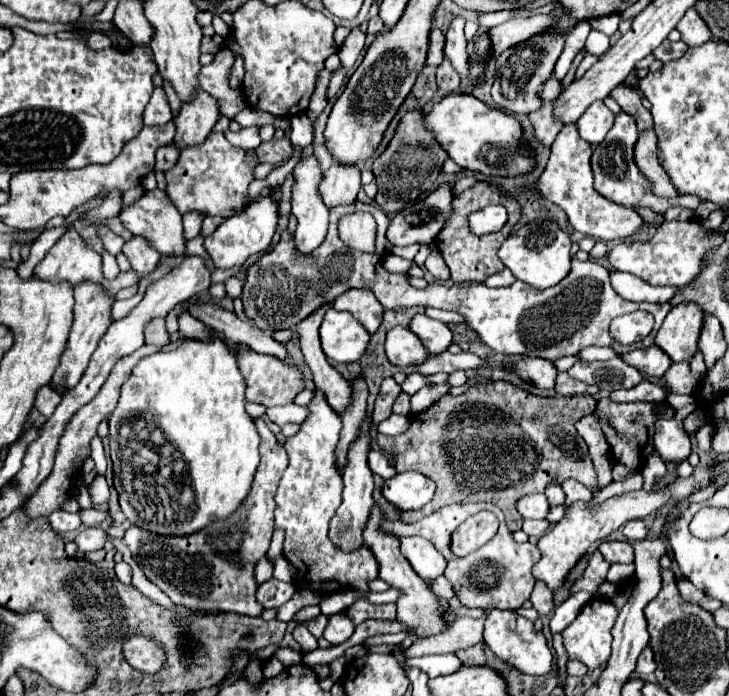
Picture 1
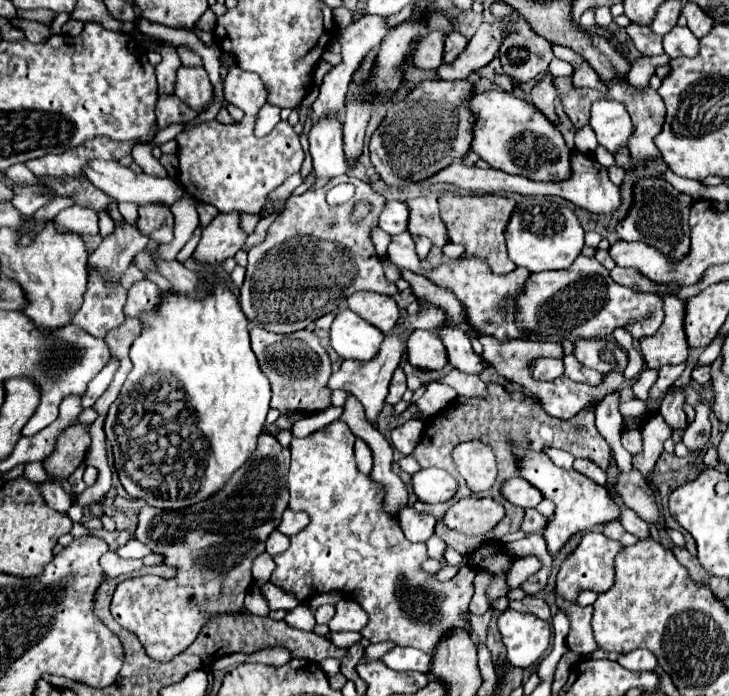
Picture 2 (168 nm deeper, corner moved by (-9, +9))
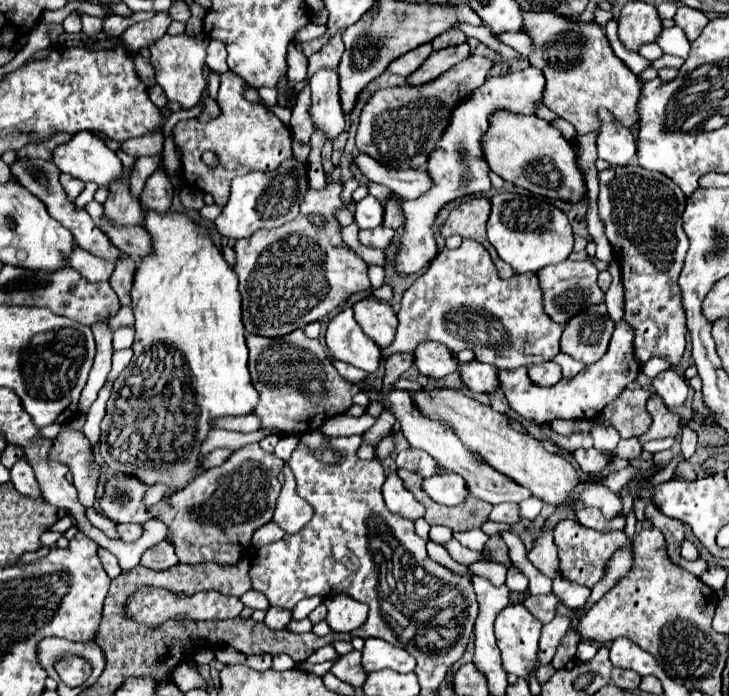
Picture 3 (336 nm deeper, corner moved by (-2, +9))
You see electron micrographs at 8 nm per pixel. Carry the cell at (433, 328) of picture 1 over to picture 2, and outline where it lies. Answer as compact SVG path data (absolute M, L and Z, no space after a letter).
M444 328L440 334L440 340L444 342L446 350L448 350L448 358L450 364L466 374L480 374L486 364L482 360L482 356L478 356L472 346L470 346L470 338L458 330L458 328Z

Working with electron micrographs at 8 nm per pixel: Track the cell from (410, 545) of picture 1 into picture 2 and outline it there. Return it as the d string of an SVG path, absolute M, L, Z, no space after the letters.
M404 506L400 510L398 520L406 538L412 542L426 542L434 534L434 524L436 524L434 516L418 512L412 506Z

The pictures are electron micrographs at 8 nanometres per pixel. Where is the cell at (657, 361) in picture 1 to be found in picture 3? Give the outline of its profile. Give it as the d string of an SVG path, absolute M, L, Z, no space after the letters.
M615 166L609 170L599 172L599 218L605 224L605 236L613 246L615 258L621 266L623 284L625 284L625 316L623 322L633 328L633 346L635 346L635 358L643 366L651 358L663 358L671 366L677 366L681 362L681 356L685 352L685 308L683 308L683 296L681 288L677 284L683 260L689 248L689 240L683 232L681 214L685 208L685 194L681 188L669 180L661 172L651 172L641 166Z

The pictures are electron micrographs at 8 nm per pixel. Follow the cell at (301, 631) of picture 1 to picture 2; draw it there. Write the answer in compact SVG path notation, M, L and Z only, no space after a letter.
M298 604L296 608L288 610L284 616L284 622L296 630L312 630L314 628L314 614L306 604Z

